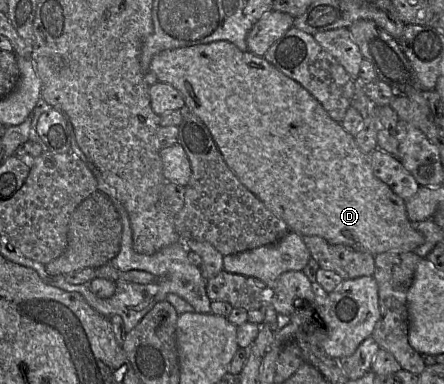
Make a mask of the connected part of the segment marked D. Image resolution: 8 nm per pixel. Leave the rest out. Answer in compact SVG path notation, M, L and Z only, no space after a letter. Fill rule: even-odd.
M216 41L208 44L163 50L152 58L148 71L154 73L158 81L172 85L181 93L185 100L185 107L198 116L210 130L215 143L232 172L250 192L263 202L267 209L283 219L291 231L301 236L320 236L332 244L342 244L373 256L385 252L415 252L424 244L424 236L412 227L412 222L408 218L406 201L374 175L370 153L365 153L358 147L354 136L348 133L339 122L332 119L310 92L297 81L279 71L263 56L255 55L250 51L242 51L229 41Z

